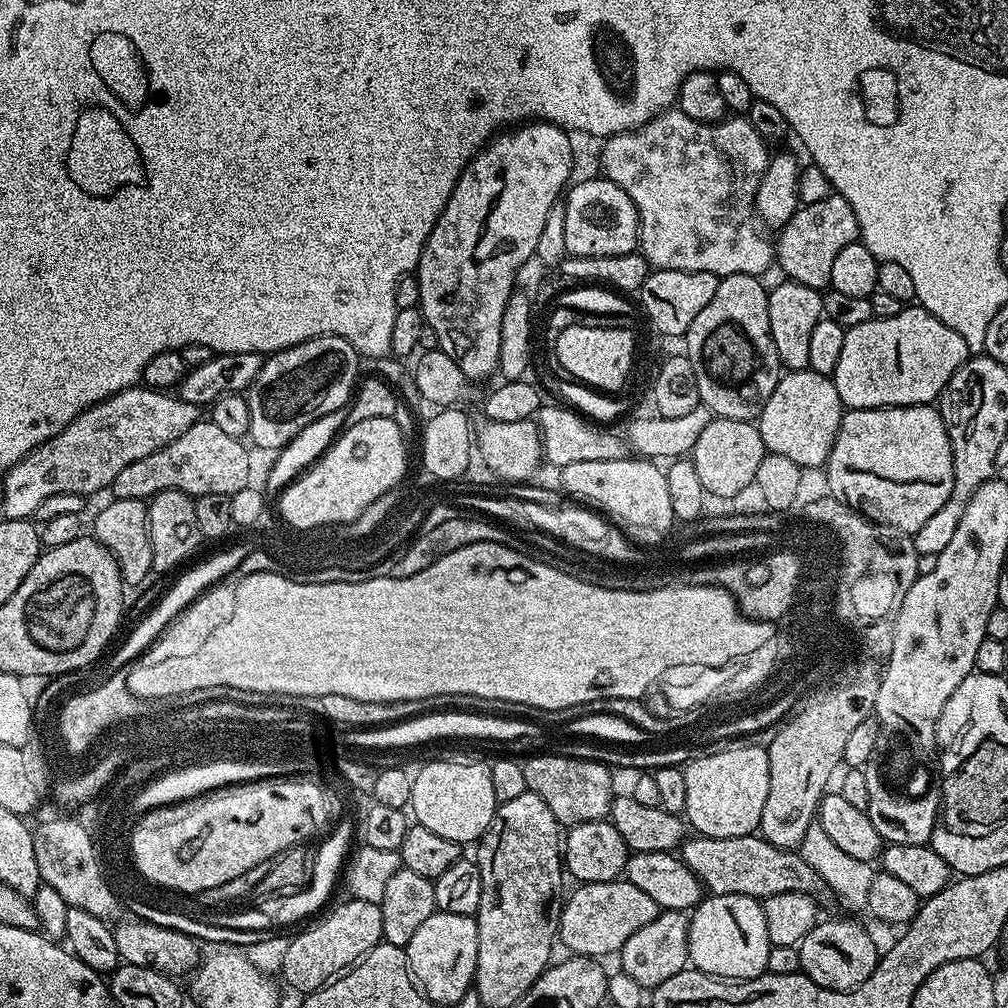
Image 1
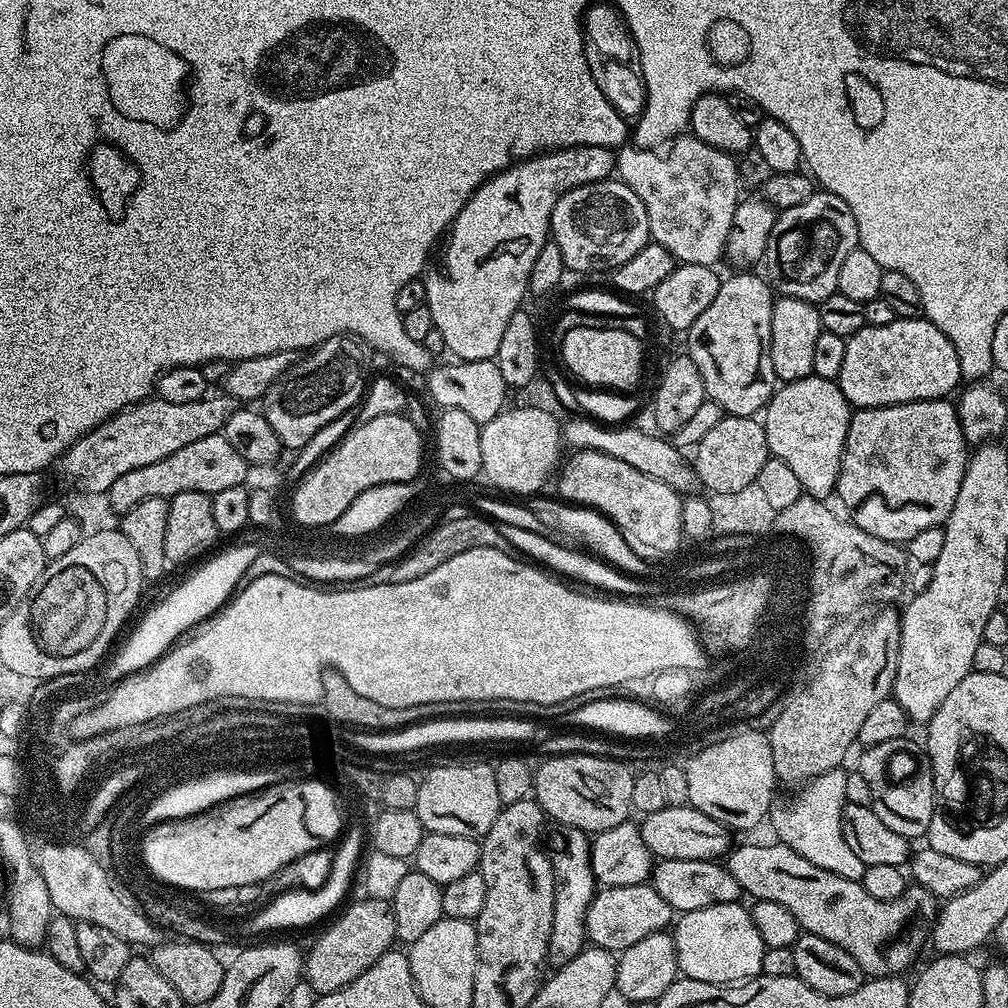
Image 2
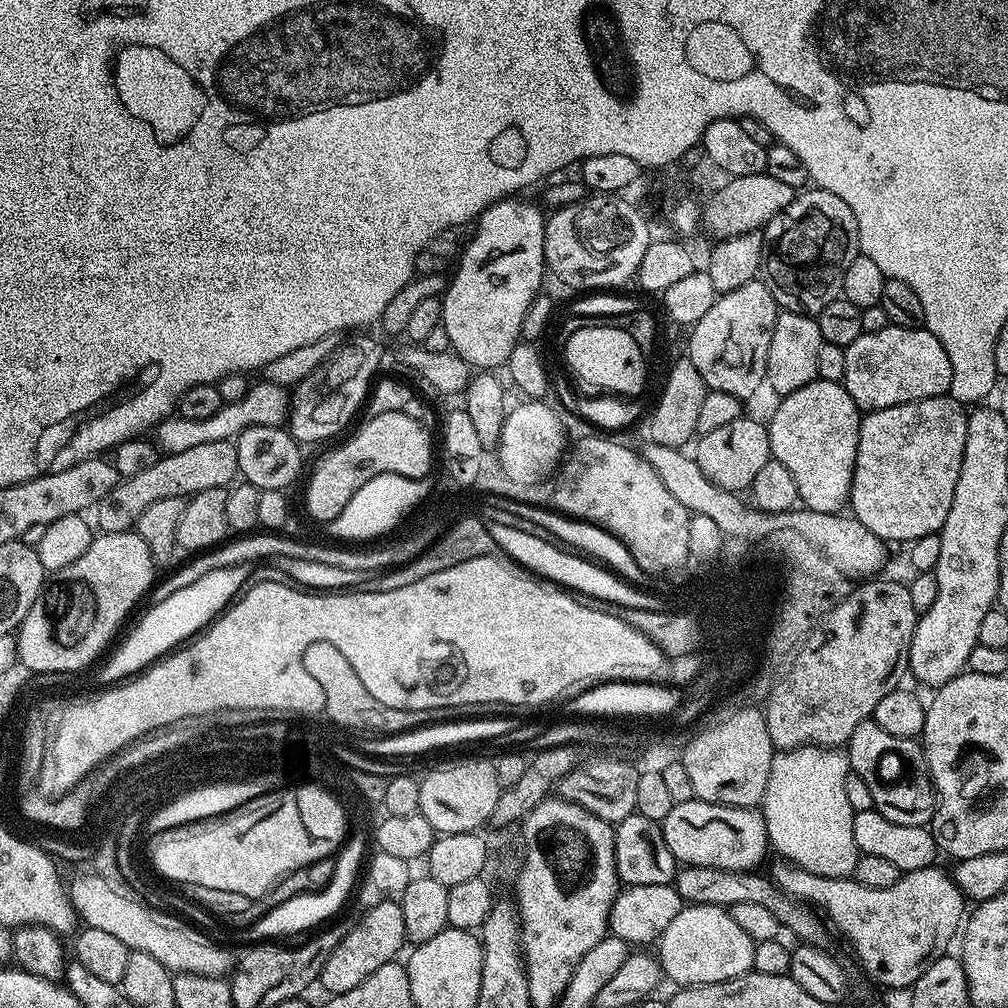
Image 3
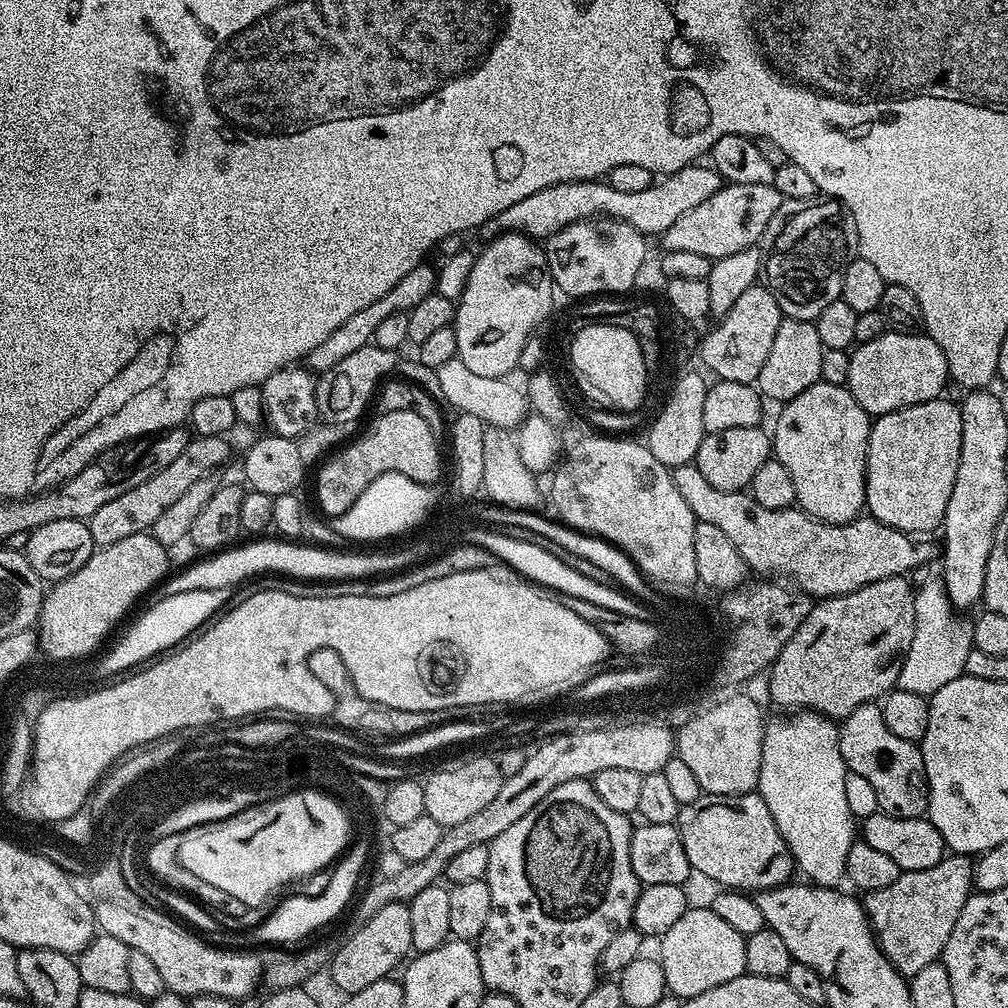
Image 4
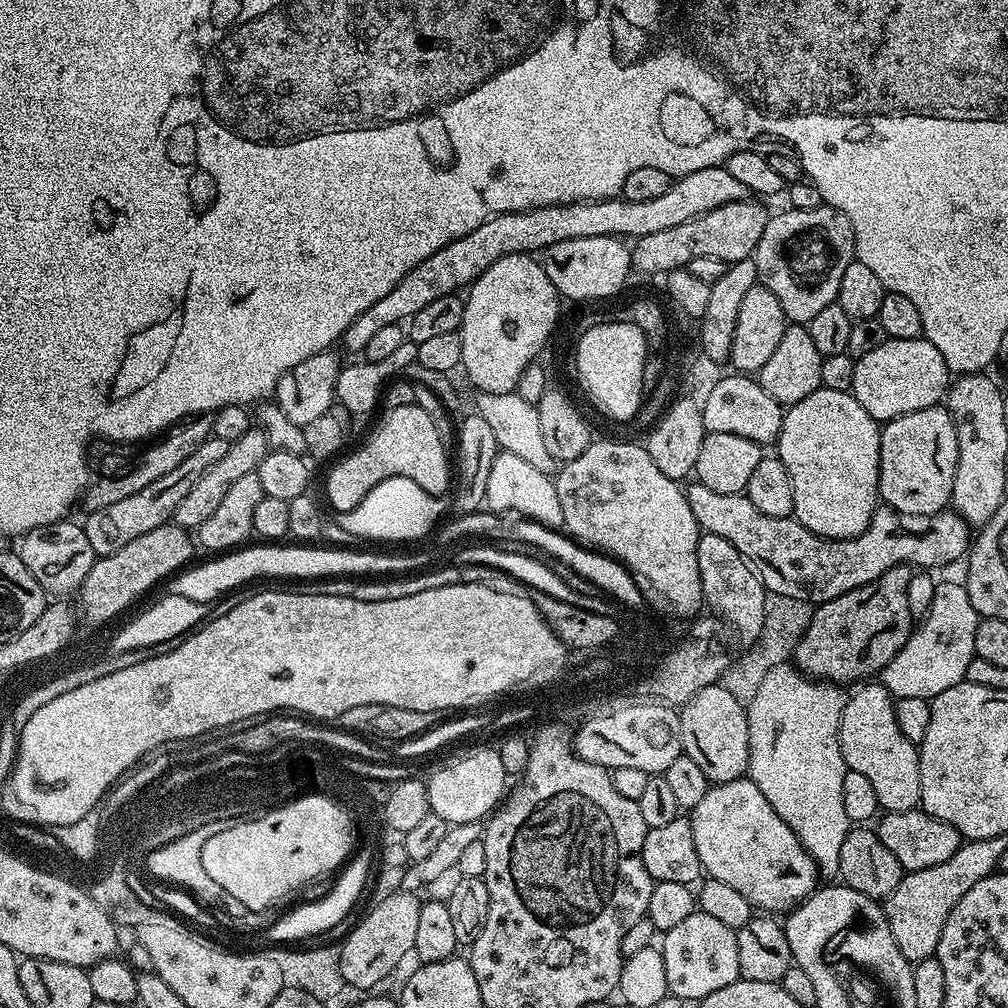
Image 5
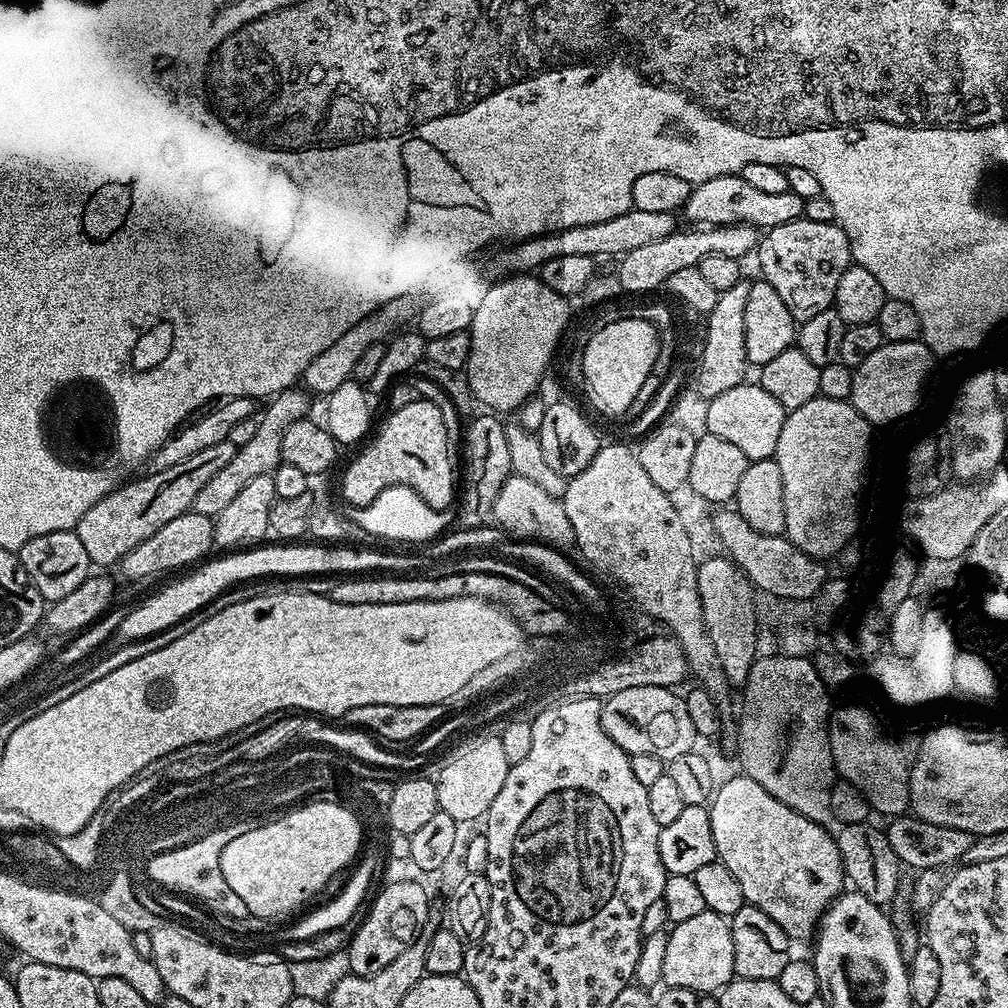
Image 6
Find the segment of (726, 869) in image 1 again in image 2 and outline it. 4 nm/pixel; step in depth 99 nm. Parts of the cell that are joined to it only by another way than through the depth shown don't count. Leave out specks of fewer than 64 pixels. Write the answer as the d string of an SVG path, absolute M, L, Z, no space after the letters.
M771 843L744 844L727 853L726 867L734 874L734 882L738 882L741 893L748 895L749 892L753 901L765 900L786 906L804 932L842 946L846 954L856 959L865 977L907 973L936 923L937 897L931 896L925 888L908 886L893 900L873 898L866 894L861 881L830 874L830 870L814 866L814 862L802 858L802 854L790 850L790 846Z

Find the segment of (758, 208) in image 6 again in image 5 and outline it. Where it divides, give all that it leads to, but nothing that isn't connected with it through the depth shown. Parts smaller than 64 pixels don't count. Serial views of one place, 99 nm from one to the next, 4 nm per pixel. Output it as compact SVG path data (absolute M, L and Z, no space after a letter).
M710 166L706 170L694 170L685 176L677 176L671 181L664 194L646 202L632 202L623 198L611 200L579 200L573 204L551 204L545 208L531 208L525 212L498 212L488 217L482 226L470 230L460 240L442 246L430 258L418 262L390 290L374 302L367 310L362 310L350 326L346 326L342 345L348 352L363 354L370 338L377 330L394 326L412 319L418 310L426 307L426 302L434 298L451 296L467 289L473 280L477 280L498 258L527 252L543 253L544 249L562 242L566 238L590 238L591 236L618 236L635 238L646 234L655 234L657 230L671 230L673 226L682 226L690 218L698 218L710 210L718 210L730 202L749 199L750 193L742 182L737 182L727 166Z

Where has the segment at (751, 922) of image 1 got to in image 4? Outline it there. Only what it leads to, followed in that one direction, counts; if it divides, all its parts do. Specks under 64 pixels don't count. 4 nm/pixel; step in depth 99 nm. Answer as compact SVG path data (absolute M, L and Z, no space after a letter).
M689 907L688 912L682 914L682 918L678 918L678 922L674 922L674 926L670 926L670 930L666 930L666 934L658 940L658 959L665 972L667 991L671 995L687 998L694 994L706 994L706 990L714 990L714 986L722 986L722 982L745 975L745 939L723 918L718 918L711 907Z

